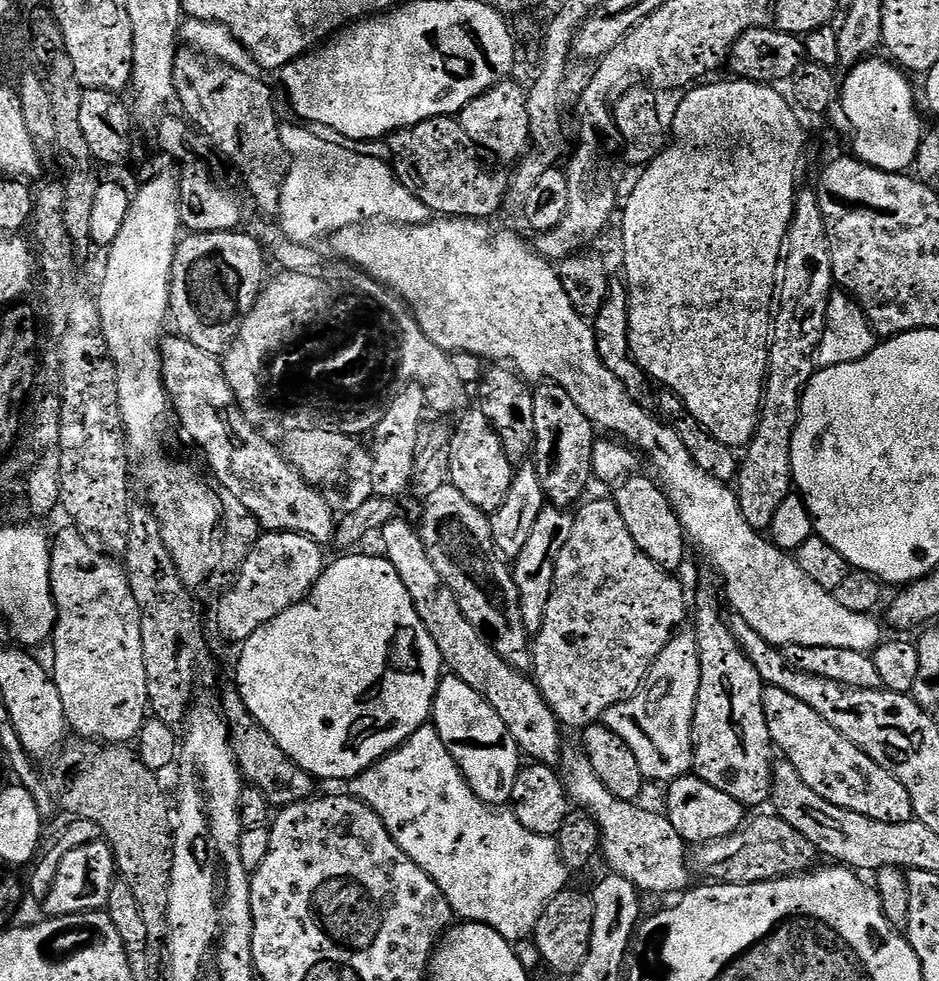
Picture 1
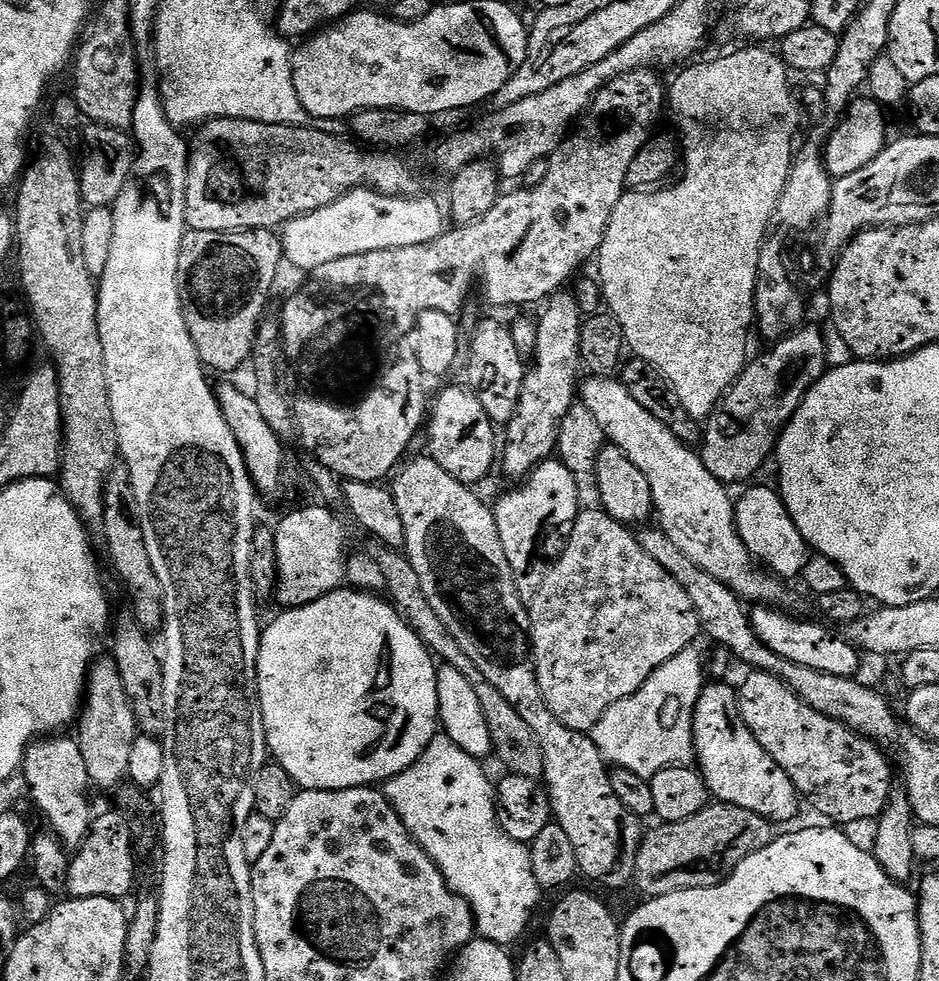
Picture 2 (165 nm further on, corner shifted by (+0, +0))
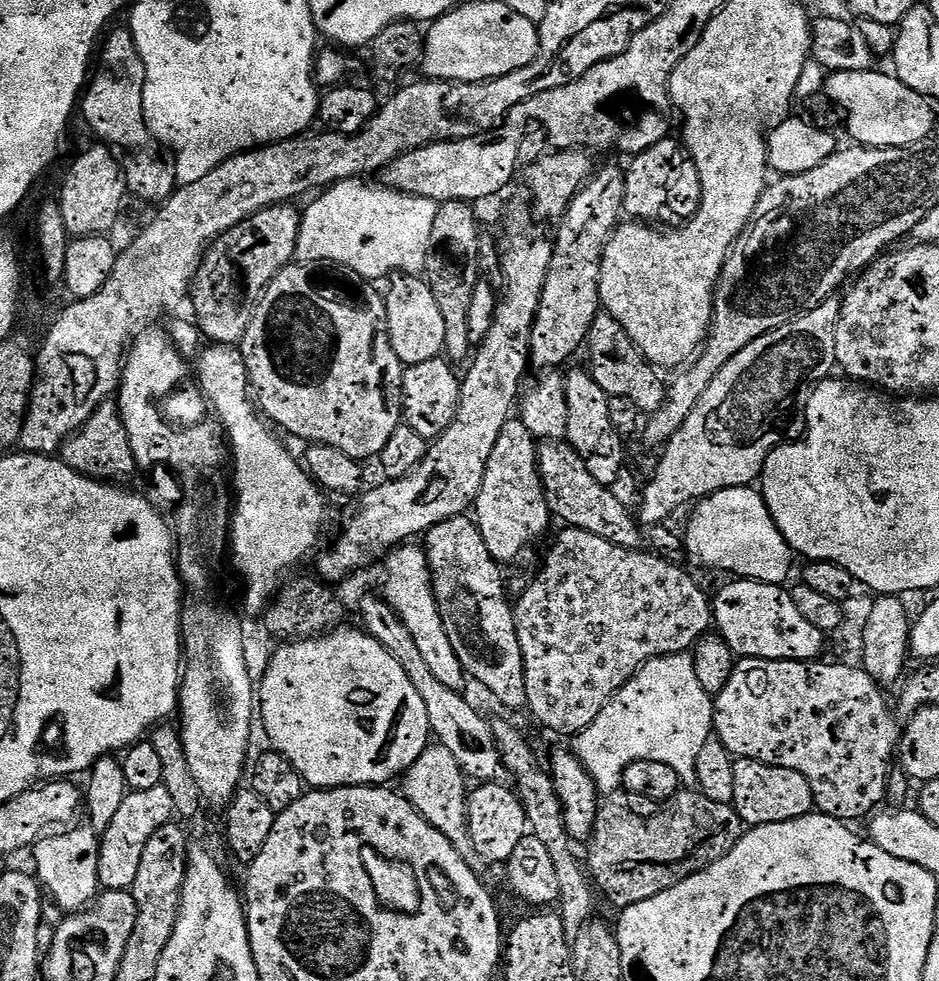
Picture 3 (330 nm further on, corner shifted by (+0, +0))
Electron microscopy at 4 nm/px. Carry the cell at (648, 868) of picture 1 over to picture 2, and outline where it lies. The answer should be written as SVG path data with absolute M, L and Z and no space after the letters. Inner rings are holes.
M421 454L417 460L410 460L395 473L390 487L394 502L398 502L398 514L402 514L404 523L403 551L422 580L427 601L434 606L435 613L458 640L466 656L473 660L487 681L492 682L503 697L517 708L518 714L541 744L544 755L542 780L551 798L552 815L572 843L577 869L608 888L630 886L635 879L637 854L644 837L643 821L618 801L612 783L604 784L604 776L610 770L601 758L601 752L594 746L591 735L562 726L562 722L554 718L550 706L546 706L538 686L536 661L532 658L532 638L525 628L528 604L518 594L510 562L506 562L506 550L502 550L502 538L498 538L495 511L489 505L487 508L472 493L475 491L469 485L446 474L446 470L442 470L442 466L438 466L438 462L434 462L431 456Z

